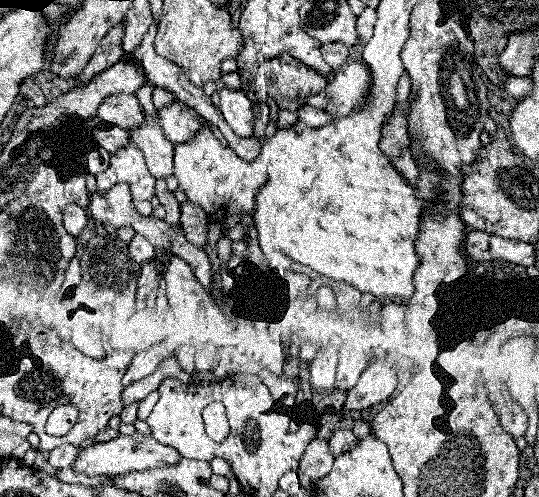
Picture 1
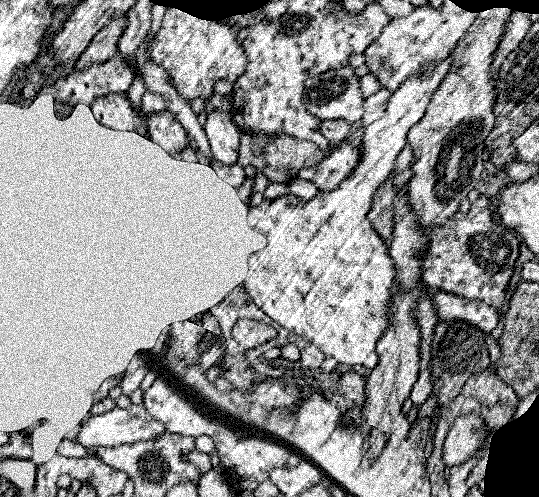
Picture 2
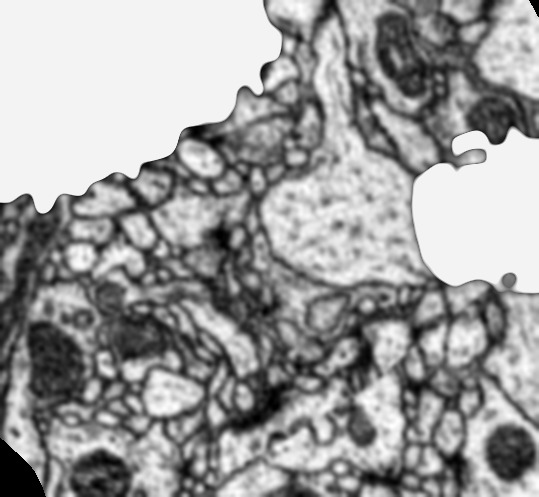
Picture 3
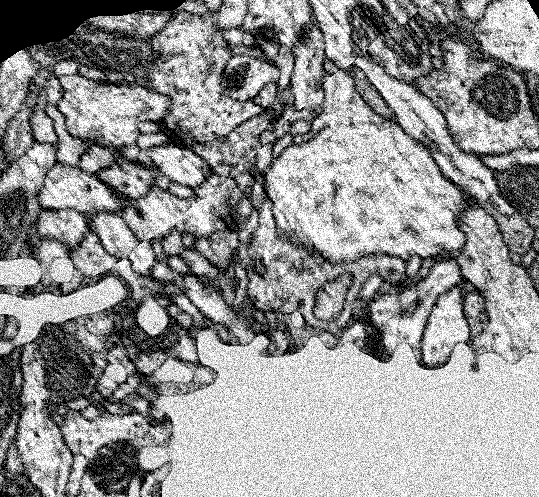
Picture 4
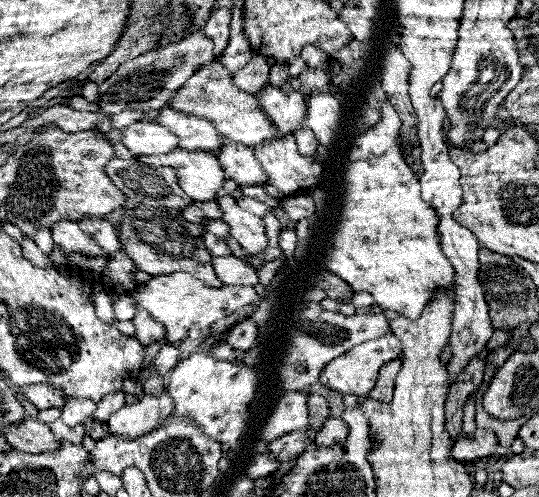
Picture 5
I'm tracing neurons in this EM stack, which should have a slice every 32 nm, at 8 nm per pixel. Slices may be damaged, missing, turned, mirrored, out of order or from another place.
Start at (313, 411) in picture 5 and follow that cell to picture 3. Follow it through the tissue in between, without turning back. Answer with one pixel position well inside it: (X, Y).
(440, 381)

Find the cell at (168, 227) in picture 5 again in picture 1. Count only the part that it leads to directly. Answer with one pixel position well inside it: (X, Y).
(107, 270)

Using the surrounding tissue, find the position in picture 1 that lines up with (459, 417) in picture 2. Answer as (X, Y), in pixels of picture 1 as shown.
(508, 338)

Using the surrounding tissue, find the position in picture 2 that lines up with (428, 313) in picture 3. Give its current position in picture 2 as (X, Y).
(341, 392)

